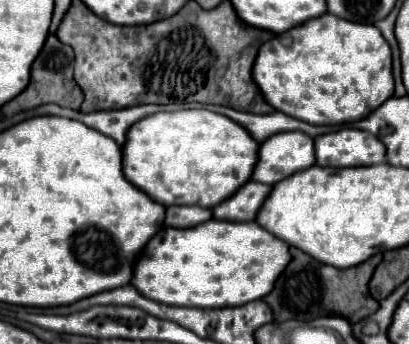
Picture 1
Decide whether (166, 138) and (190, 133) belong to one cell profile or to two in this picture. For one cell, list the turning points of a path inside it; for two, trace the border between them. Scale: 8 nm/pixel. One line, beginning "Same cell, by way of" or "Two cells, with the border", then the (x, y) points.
Same cell, by way of (178, 133)

